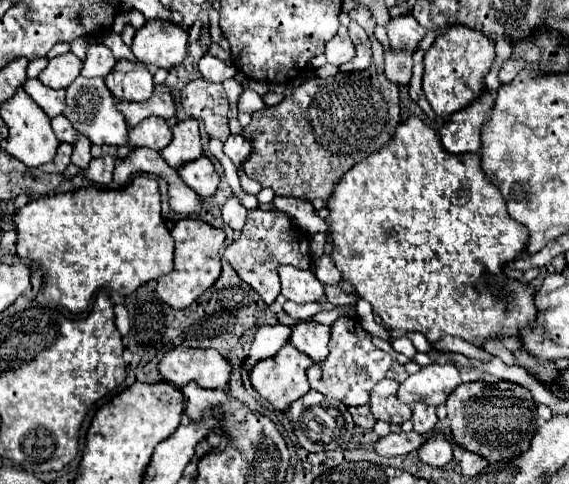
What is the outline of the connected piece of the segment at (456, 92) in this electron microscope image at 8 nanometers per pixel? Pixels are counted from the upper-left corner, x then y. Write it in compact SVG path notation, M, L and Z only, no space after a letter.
M452 25L444 35L436 37L424 55L424 95L434 113L442 119L448 119L452 113L472 105L486 91L484 75L490 71L494 57L494 41L482 31L470 29L466 25Z

